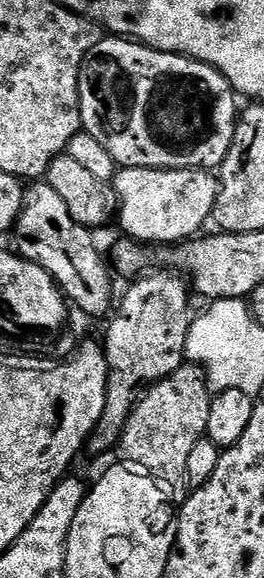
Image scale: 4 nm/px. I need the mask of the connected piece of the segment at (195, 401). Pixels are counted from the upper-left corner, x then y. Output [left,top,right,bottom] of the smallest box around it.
[117,361,213,492]

